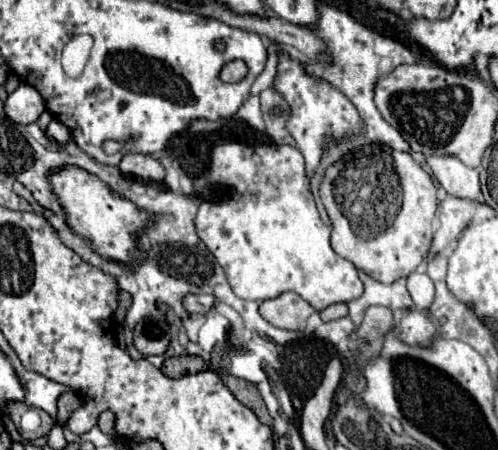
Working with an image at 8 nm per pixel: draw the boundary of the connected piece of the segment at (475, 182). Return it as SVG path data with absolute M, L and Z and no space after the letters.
M431 156L427 162L439 184L447 190L447 194L467 200L481 198L479 172L475 168L465 166L455 156Z

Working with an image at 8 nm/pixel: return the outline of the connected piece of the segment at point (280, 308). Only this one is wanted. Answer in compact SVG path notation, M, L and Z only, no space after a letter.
M285 292L273 300L263 300L259 304L259 314L267 322L287 330L303 330L307 318L313 312L315 310L295 292Z

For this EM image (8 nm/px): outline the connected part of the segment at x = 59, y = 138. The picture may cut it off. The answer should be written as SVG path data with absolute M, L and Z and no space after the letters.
M53 118L49 123L46 133L49 137L57 141L59 144L66 144L70 138L71 134L67 127L65 127L57 118Z

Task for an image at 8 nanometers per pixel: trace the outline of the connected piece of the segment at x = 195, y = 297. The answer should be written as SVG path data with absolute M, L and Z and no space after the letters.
M189 294L183 300L183 306L189 314L205 314L213 306L215 298L213 296L203 296L203 294Z

